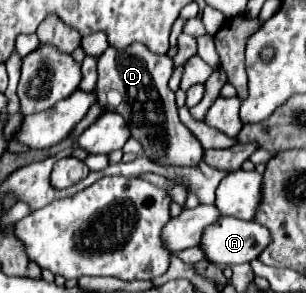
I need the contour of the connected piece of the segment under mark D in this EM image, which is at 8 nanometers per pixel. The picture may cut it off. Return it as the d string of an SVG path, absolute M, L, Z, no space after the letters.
M134 44L126 52L118 52L114 48L106 50L98 58L96 68L98 68L96 94L100 104L106 106L106 94L110 90L116 90L122 96L120 104L114 110L126 118L126 122L130 124L132 138L142 142L146 156L162 164L176 164L176 166L196 166L200 162L204 154L202 144L180 122L174 94L168 88L168 80L172 76L172 60L168 56L164 54L158 56L154 52L150 54L150 50L142 48L140 44Z

